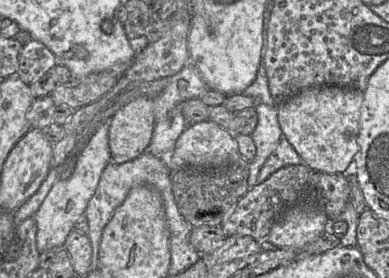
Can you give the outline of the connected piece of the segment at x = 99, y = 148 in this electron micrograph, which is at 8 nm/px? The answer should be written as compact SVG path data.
M106 122L99 126L76 159L71 176L59 180L53 185L38 211L33 215L37 224L36 246L39 253L64 248L68 234L74 229L74 224L80 215L85 213L86 207L97 189L102 172L111 161L109 122Z

